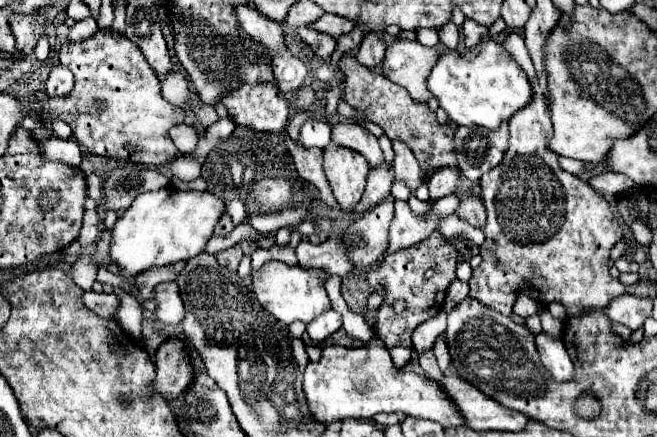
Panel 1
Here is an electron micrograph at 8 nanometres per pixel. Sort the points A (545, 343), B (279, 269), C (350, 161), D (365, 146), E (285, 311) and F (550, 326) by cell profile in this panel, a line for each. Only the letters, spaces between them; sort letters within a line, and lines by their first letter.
A
B E
C
D
F

